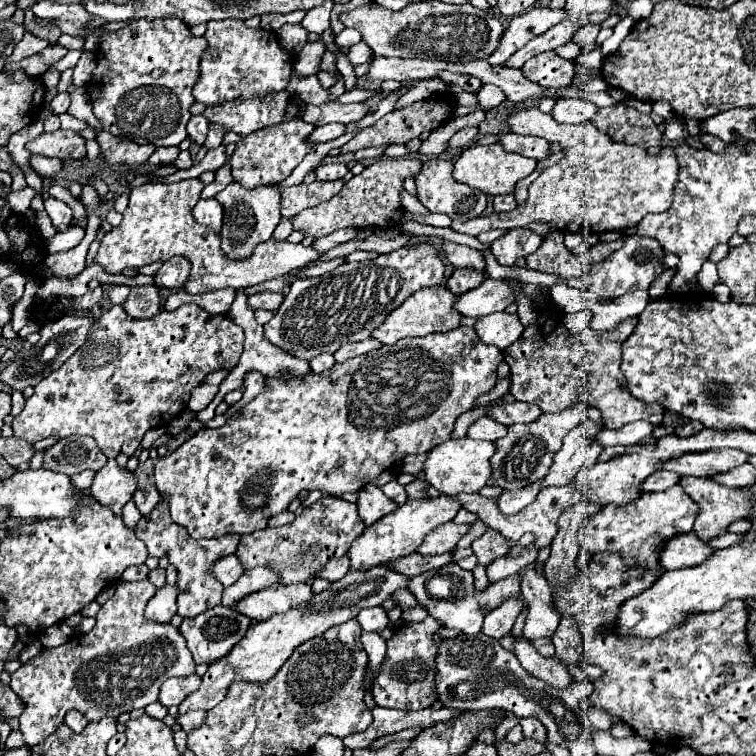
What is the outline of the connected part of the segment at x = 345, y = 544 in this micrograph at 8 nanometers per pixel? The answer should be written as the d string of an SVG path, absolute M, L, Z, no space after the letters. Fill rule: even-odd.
M324 495L314 505L304 507L304 511L292 523L288 523L284 527L262 529L262 531L244 535L236 555L240 557L240 561L246 569L256 567L256 565L276 569L280 573L280 581L284 585L304 583L316 571L320 571L330 559L338 559L338 557L346 555L350 545L354 543L354 539L360 537L364 529L366 527L360 521L354 503L342 501L340 497Z

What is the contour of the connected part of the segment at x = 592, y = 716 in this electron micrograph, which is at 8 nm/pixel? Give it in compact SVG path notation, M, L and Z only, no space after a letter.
M590 707L586 711L586 717L599 730L608 730L612 726L612 717L603 709Z

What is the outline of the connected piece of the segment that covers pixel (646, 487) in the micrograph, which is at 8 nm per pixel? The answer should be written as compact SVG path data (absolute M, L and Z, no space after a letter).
M654 471L654 473L644 481L644 485L640 485L640 489L642 489L644 493L648 493L648 491L666 491L668 487L676 485L678 481L680 481L680 477L678 477L676 473L672 473L672 471Z

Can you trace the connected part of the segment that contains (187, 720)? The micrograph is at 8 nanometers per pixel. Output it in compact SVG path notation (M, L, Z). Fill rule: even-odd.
M190 711L190 713L184 713L184 715L178 715L176 717L176 723L186 731L190 733L192 729L200 727L204 721L204 713L196 713L196 711Z

